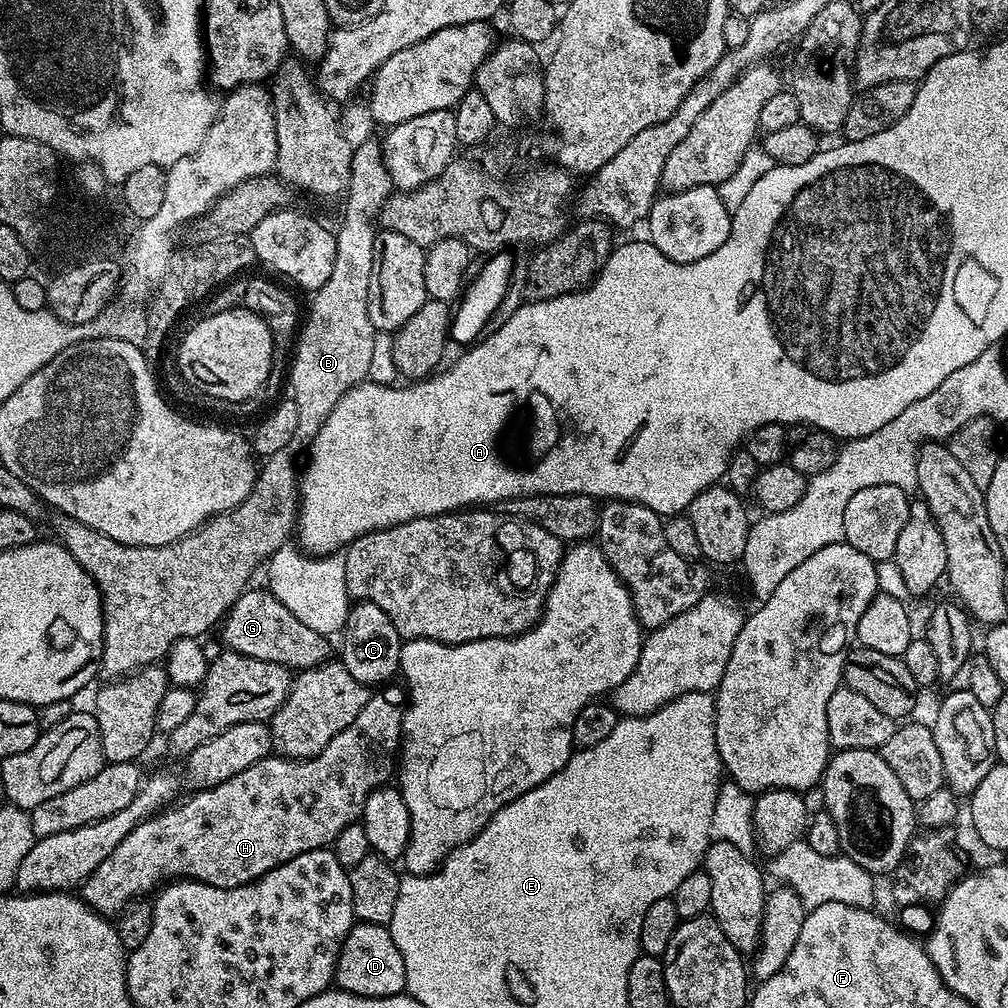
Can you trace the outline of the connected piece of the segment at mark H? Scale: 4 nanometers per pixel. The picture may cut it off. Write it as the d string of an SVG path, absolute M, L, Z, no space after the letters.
M369 695L366 706L362 706L362 711L358 713L358 718L354 718L354 722L350 722L350 726L346 726L346 730L342 730L342 734L335 736L326 746L326 750L322 750L317 756L311 756L308 760L290 760L287 756L269 754L266 758L254 762L254 766L246 766L246 770L242 770L242 774L234 774L234 778L226 778L226 782L222 782L213 788L201 788L193 791L191 793L193 796L189 800L182 801L177 808L172 806L167 810L158 811L155 815L148 817L147 820L135 825L126 835L125 840L120 842L111 851L110 856L103 859L102 864L80 884L78 888L79 895L84 903L89 904L101 916L112 918L120 913L130 901L155 893L165 882L197 880L203 884L218 886L219 888L237 888L238 886L246 886L247 884L253 884L256 880L261 880L270 870L290 862L290 858L298 858L298 854L306 854L315 848L328 848L332 841L338 838L338 834L342 834L342 830L346 830L346 826L357 823L363 817L366 798L370 798L370 794L374 794L374 790L385 787L391 781L388 780L391 776L393 779L394 773L398 768L398 753L403 721L401 705L391 704L384 696Z

